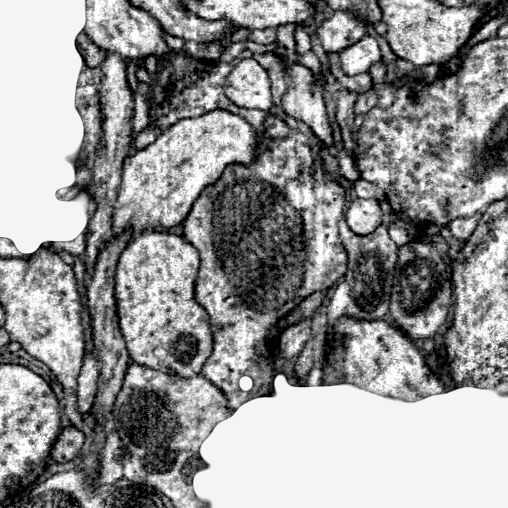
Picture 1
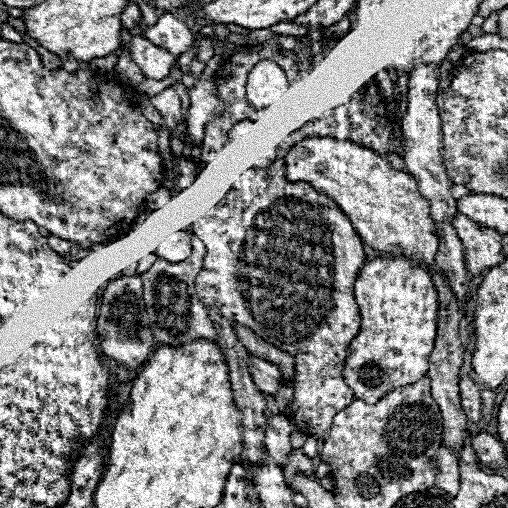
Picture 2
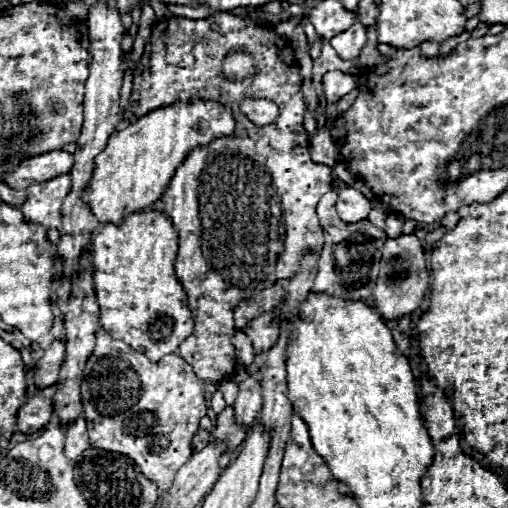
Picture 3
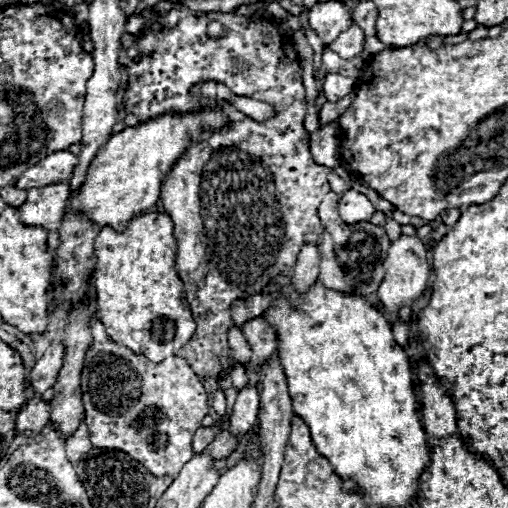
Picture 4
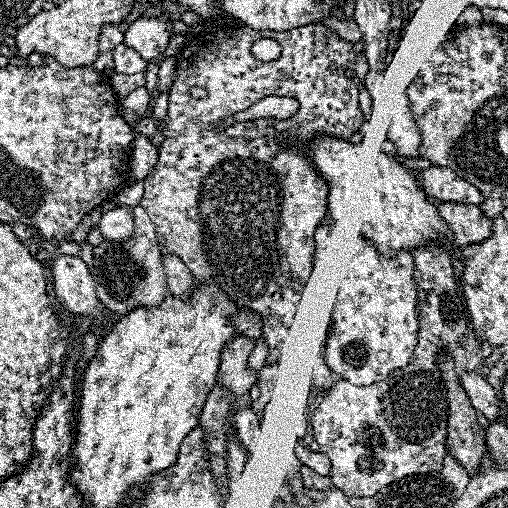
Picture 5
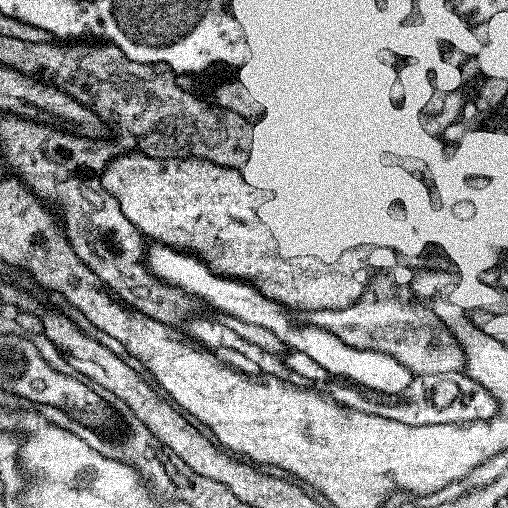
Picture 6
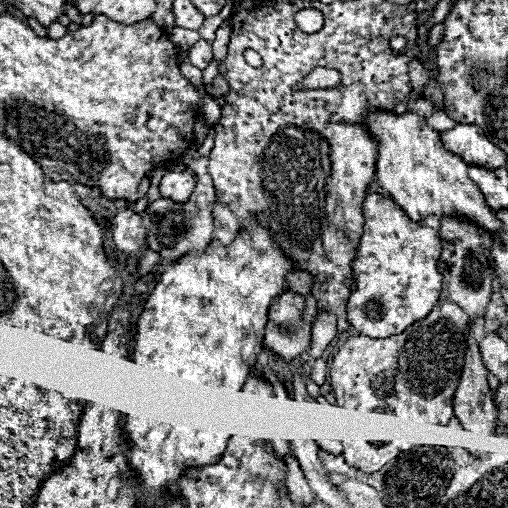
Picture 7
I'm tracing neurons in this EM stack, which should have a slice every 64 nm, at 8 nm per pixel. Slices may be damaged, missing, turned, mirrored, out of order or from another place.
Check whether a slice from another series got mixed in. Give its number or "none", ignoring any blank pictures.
6

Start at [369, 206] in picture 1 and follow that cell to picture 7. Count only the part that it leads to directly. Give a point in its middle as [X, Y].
[177, 186]

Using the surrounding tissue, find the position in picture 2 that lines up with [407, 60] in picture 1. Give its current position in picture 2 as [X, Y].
[97, 60]

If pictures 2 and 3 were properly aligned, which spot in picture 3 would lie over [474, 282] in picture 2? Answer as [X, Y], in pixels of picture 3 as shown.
[55, 234]

